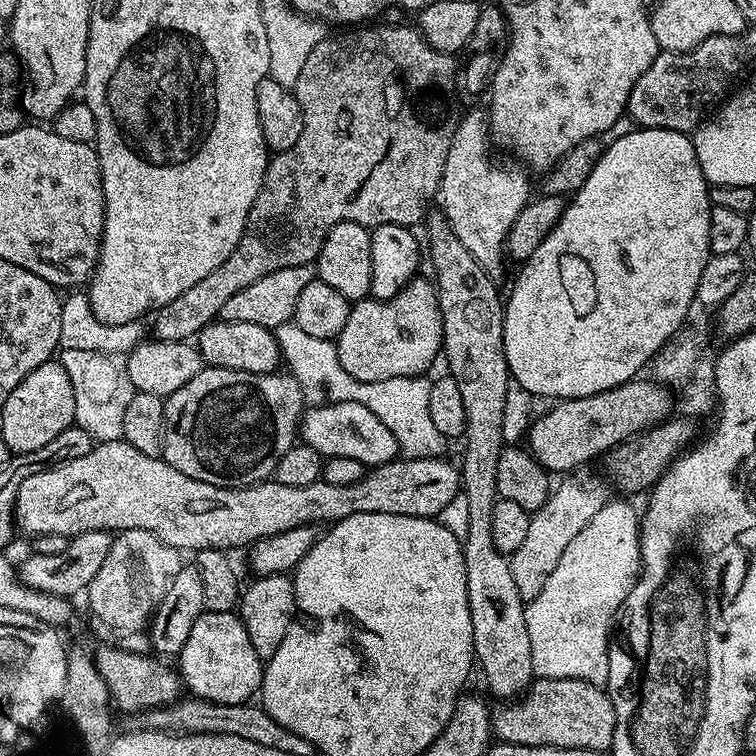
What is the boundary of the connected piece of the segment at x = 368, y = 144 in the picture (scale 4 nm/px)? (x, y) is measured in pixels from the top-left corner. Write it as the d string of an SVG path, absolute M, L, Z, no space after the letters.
M380 24L377 28L368 28L372 26L356 26L351 30L340 30L337 36L332 34L325 35L314 50L310 50L310 58L306 58L302 66L302 74L298 74L298 82L294 85L294 91L298 102L302 106L302 135L299 136L298 142L290 146L290 150L277 152L269 159L268 169L264 175L264 184L258 190L258 198L254 198L254 206L246 218L246 226L238 246L234 246L234 254L218 266L218 270L213 270L211 274L206 274L202 282L194 282L190 290L178 294L174 302L163 304L155 313L156 332L155 339L158 340L182 340L191 341L203 328L217 319L234 294L238 290L246 290L246 286L251 286L258 282L258 278L266 278L266 274L274 274L274 270L282 270L290 266L302 266L303 264L312 264L316 257L320 255L326 234L338 222L358 222L363 228L369 230L376 228L379 224L393 224L403 228L412 228L416 223L425 219L429 211L428 203L437 199L442 182L442 170L446 166L446 154L450 150L450 142L454 142L454 130L460 124L462 115L461 101L458 99L458 60L451 52L434 50L430 42L415 27L407 28L404 24Z

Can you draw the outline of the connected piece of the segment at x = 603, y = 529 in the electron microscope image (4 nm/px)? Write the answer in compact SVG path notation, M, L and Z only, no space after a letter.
M616 499L602 506L602 510L598 510L582 530L578 530L570 546L566 546L558 566L554 566L554 574L546 578L542 594L527 601L524 609L526 630L530 634L532 670L537 677L574 678L601 686L609 683L608 631L612 628L616 611L627 605L630 590L640 575L640 516L624 501L627 499Z

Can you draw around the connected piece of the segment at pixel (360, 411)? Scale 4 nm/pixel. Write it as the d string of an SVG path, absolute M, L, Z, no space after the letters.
M323 402L317 408L309 407L300 417L298 436L305 444L318 450L321 456L329 458L354 458L365 466L385 464L401 455L396 436L384 425L382 418L366 410L358 402Z

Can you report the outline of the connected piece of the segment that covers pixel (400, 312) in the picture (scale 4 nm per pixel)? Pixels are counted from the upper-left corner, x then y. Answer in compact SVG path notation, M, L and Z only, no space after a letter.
M431 279L411 280L394 298L365 298L352 304L346 326L335 341L342 370L358 382L382 382L386 378L424 376L444 346L442 310Z

